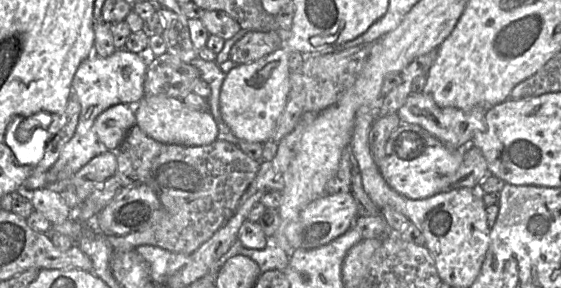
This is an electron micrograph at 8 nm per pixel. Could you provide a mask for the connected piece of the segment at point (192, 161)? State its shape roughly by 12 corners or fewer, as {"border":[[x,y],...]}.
{"border":[[218,138],[163,144],[143,180],[152,225],[105,237],[190,255],[228,220],[259,161]]}

